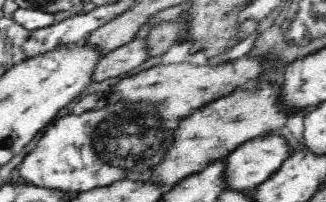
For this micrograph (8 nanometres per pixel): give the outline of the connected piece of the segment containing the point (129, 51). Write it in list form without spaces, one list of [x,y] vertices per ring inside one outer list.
[[[134,38],[133,41],[114,49],[100,57],[95,63],[90,83],[99,83],[103,79],[117,77],[118,75],[128,75],[138,70],[140,63],[148,57],[147,44],[144,39]]]

